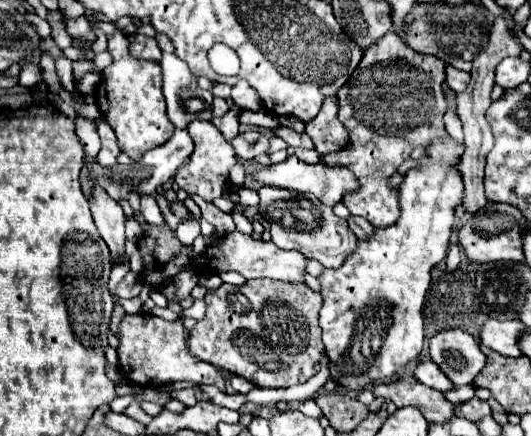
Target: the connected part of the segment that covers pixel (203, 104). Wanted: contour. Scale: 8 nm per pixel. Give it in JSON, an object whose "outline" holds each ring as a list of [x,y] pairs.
{"outline":[[[156,33],[156,41],[158,47],[162,49],[162,59],[160,59],[160,67],[162,67],[162,79],[164,79],[164,97],[168,103],[168,117],[176,127],[186,127],[188,123],[192,123],[194,119],[212,119],[212,93],[210,91],[202,91],[196,83],[196,75],[190,73],[188,65],[184,65],[184,61],[180,61],[174,55],[172,49],[172,41],[168,41],[168,37],[164,37],[164,33]]]}

